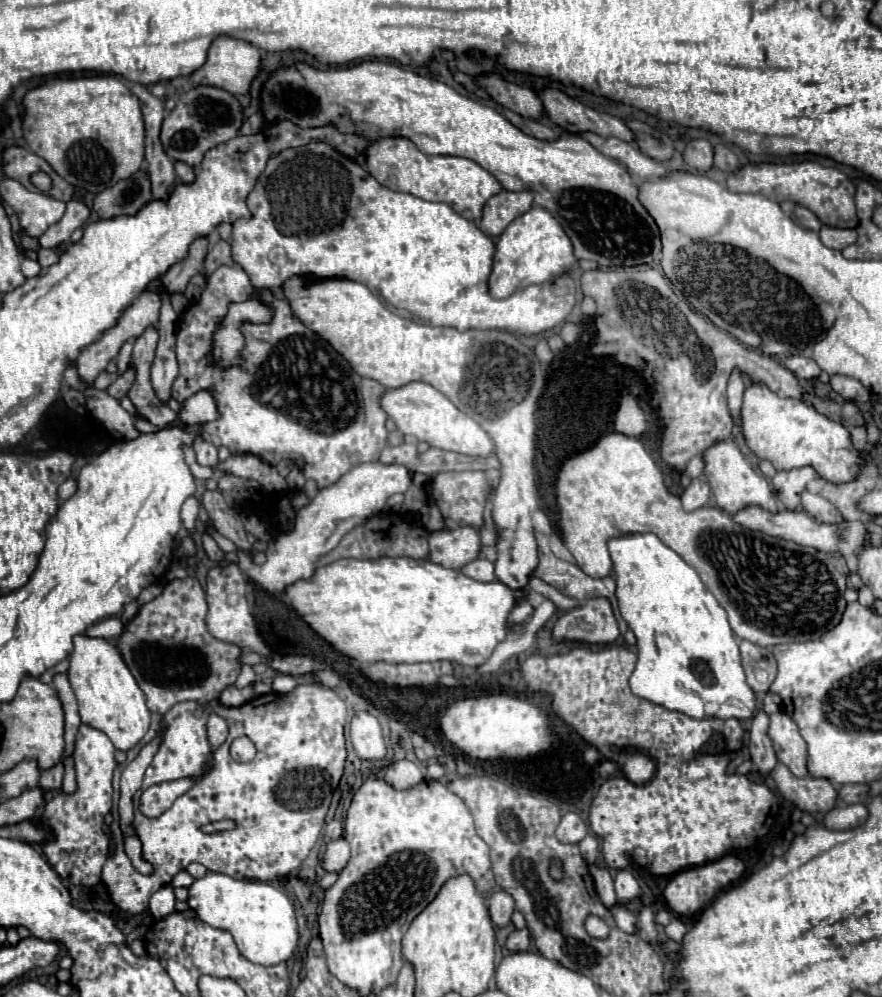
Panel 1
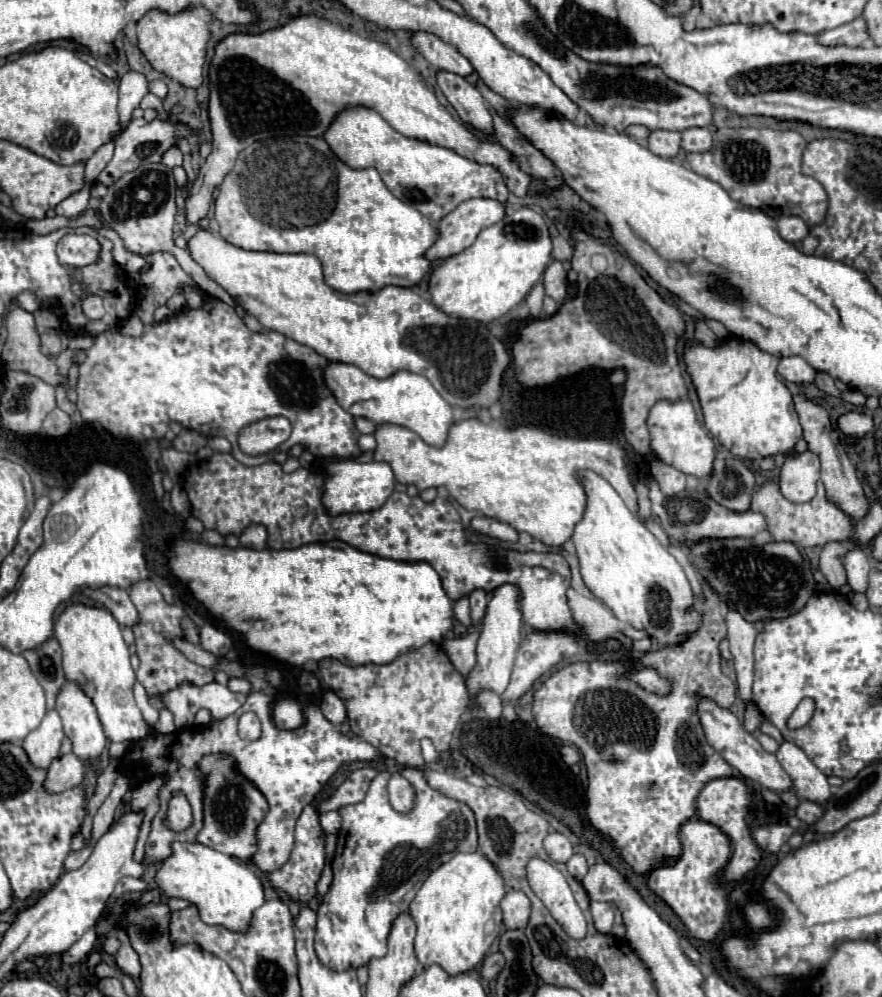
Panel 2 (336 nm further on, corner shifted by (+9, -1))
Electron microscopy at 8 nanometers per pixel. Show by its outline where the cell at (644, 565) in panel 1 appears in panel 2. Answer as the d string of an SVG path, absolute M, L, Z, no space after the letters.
M581 472L581 482L585 484L587 506L585 516L577 524L571 540L577 548L585 586L599 600L603 600L621 622L627 622L637 630L645 630L657 642L659 648L683 644L703 626L703 616L693 608L695 598L681 564L657 542L657 538L647 530L647 526L641 524L637 516L629 512L621 496L613 490L613 486L605 478L597 476L595 472Z

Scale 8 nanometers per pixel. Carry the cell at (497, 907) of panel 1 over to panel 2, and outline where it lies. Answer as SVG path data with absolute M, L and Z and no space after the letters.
M507 890L505 898L501 900L501 910L503 910L503 924L509 928L509 930L523 930L525 924L527 924L527 918L529 918L529 898L519 892L519 890Z

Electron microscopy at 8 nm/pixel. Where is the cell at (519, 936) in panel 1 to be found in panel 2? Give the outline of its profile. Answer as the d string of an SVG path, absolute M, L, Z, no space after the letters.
M493 952L483 960L483 968L481 968L481 976L485 980L493 980L505 966L505 958L501 952Z

